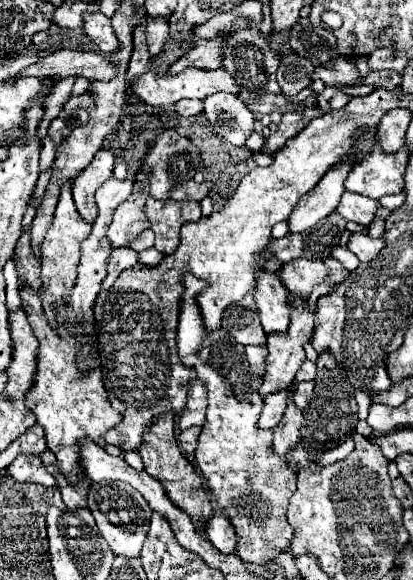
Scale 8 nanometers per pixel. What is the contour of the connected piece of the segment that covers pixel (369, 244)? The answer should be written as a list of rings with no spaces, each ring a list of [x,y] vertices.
[[[354,233],[350,237],[350,243],[348,243],[348,249],[362,261],[362,263],[368,263],[372,261],[384,247],[384,241],[382,239],[374,239],[370,235],[364,235],[364,233]]]

